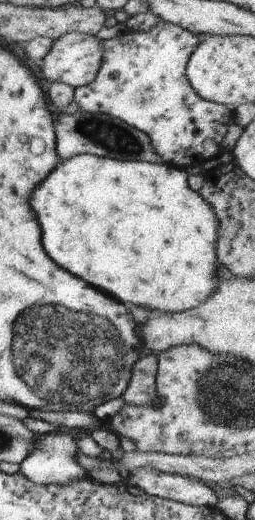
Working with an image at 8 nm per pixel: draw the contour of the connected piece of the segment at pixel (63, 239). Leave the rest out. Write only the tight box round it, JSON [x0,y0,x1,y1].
[30,154,217,310]

